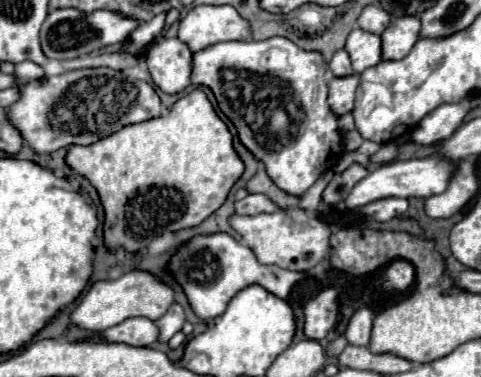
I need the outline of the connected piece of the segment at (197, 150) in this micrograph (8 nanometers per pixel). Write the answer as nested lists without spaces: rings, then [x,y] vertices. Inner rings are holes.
[[[192,90],[176,100],[164,116],[124,126],[116,134],[100,138],[90,146],[72,146],[66,162],[74,172],[88,178],[98,190],[104,206],[106,246],[110,250],[124,248],[126,252],[142,250],[150,238],[160,236],[162,232],[178,232],[206,220],[224,204],[230,188],[244,172],[244,162],[234,150],[232,134],[226,122],[216,114],[202,90]]]

